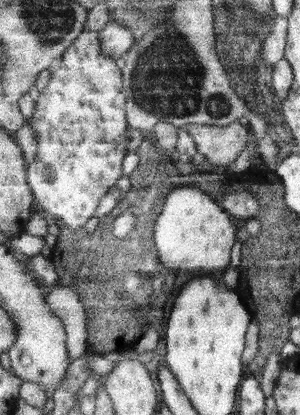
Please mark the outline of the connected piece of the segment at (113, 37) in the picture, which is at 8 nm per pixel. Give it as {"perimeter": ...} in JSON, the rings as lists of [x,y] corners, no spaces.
{"perimeter":[[[116,18],[100,31],[100,39],[103,54],[113,60],[124,58],[137,42],[133,32],[119,23]]]}

